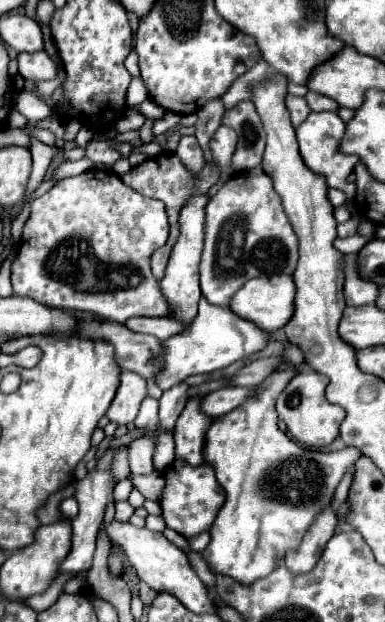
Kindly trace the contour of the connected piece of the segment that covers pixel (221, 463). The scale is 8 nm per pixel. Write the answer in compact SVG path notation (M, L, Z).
M274 372L270 380L262 382L266 384L262 396L218 418L206 434L204 460L216 470L226 492L226 504L210 528L212 540L202 556L214 572L232 576L242 584L268 576L278 558L300 544L316 512L330 504L346 466L360 458L360 450L354 446L338 452L300 448L278 428L274 400L290 378L284 372Z

